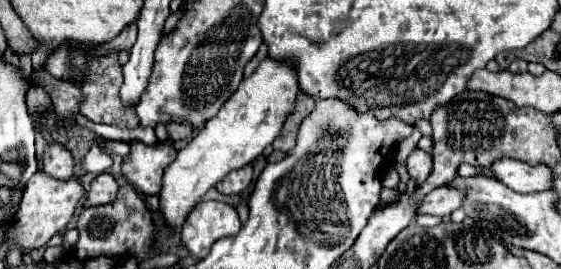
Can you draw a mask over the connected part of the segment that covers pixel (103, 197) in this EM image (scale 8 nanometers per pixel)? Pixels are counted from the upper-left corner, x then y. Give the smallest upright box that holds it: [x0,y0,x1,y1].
[84,172,118,208]

